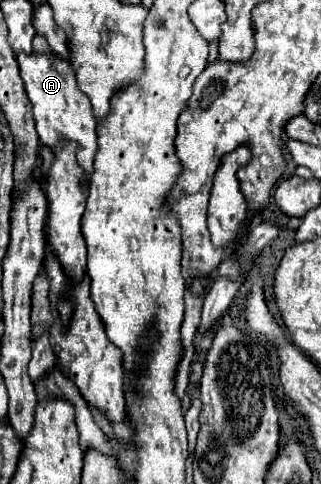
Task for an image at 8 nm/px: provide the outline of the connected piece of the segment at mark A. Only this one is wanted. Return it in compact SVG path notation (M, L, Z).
M19 55L19 69L21 69L21 79L25 81L25 91L27 97L33 105L33 117L37 121L37 133L41 143L47 147L61 145L65 141L77 143L77 163L83 169L83 181L81 187L89 189L91 175L93 175L93 163L95 163L95 153L97 153L97 125L91 115L91 103L85 93L79 91L75 83L75 73L71 69L71 63L65 59L53 59L47 55Z

